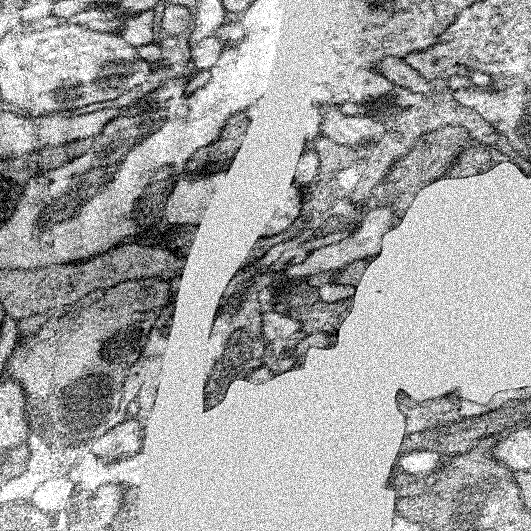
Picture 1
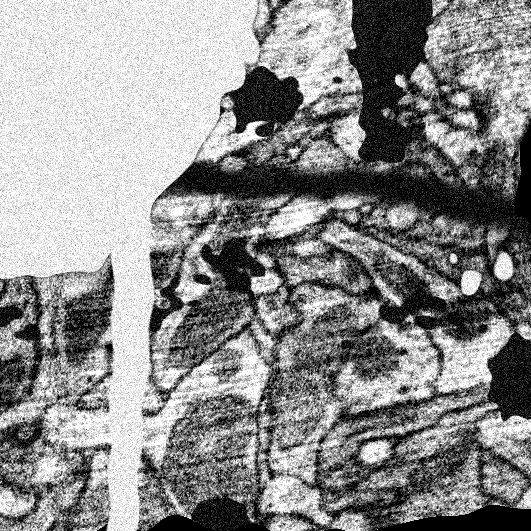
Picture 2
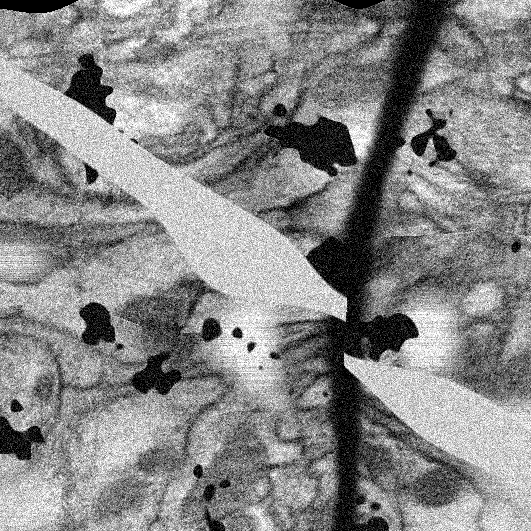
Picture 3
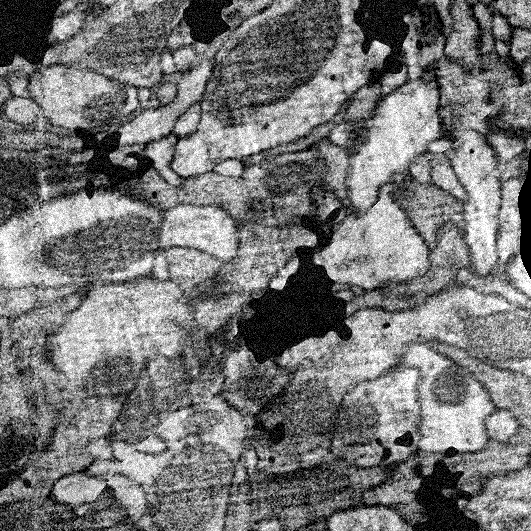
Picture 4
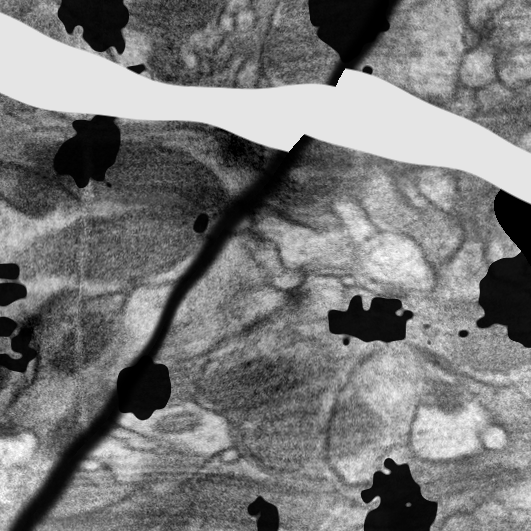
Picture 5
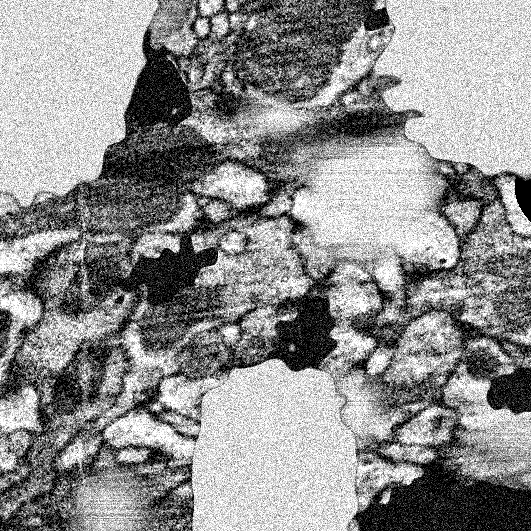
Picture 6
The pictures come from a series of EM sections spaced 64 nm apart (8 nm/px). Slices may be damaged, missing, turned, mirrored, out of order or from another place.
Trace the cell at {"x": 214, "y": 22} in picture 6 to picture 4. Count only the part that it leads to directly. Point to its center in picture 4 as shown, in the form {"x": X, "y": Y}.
{"x": 184, "y": 58}

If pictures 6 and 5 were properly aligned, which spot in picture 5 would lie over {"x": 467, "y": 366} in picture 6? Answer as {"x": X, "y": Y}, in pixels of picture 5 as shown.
{"x": 437, "y": 399}

